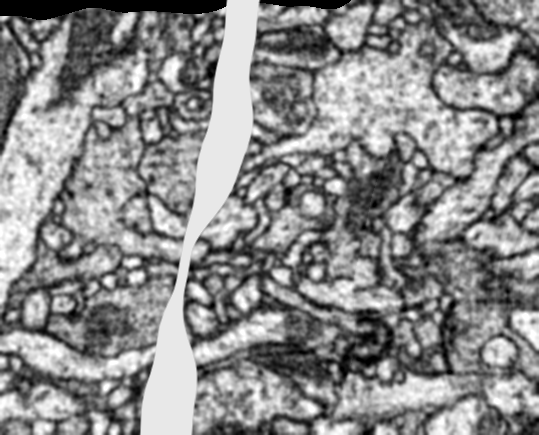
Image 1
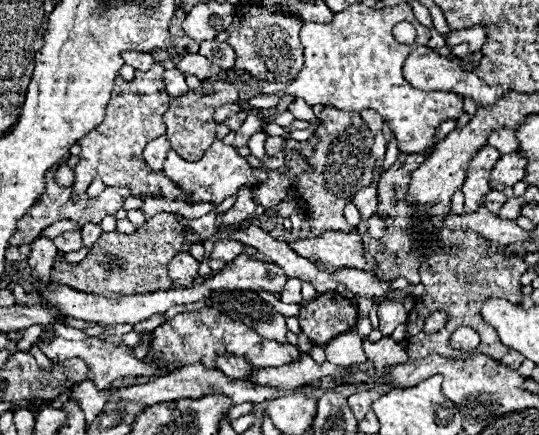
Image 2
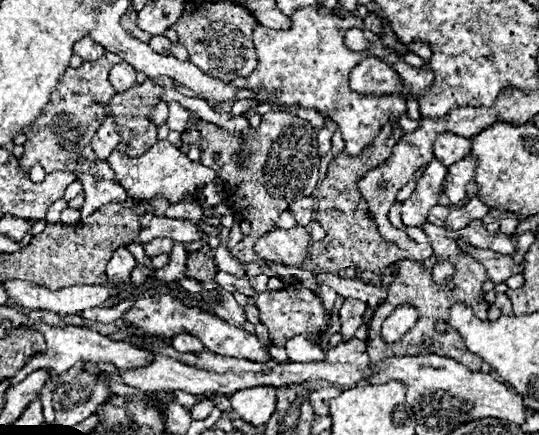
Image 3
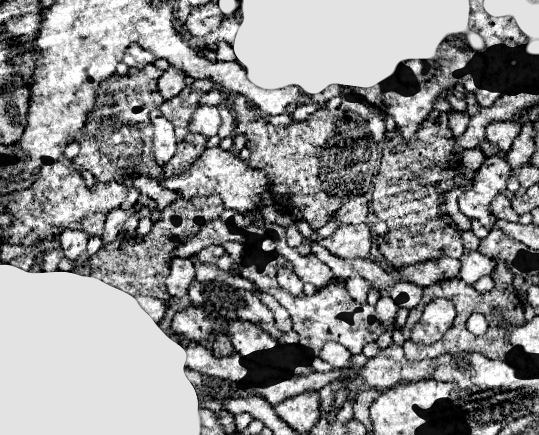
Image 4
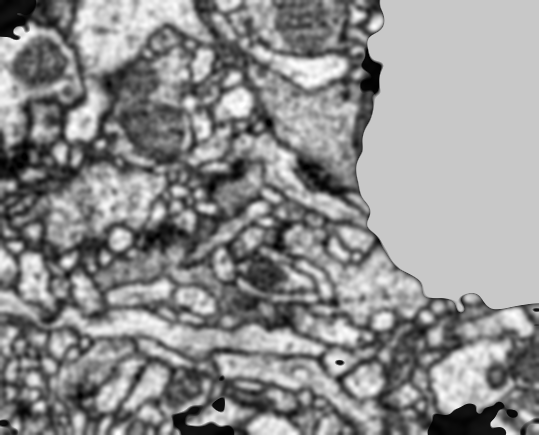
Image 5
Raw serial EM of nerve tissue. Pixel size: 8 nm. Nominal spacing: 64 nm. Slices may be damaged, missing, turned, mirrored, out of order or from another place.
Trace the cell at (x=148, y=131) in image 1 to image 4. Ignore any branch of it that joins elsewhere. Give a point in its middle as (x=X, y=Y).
(x=173, y=81)

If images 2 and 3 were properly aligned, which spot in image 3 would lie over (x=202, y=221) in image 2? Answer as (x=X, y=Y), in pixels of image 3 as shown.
(x=143, y=216)

